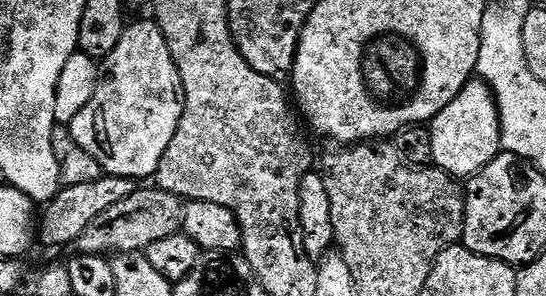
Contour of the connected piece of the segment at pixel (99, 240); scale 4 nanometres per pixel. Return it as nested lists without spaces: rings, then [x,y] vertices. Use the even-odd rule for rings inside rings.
[[[138,188],[134,194],[127,196],[127,200],[119,200],[119,204],[107,208],[103,216],[96,218],[83,231],[83,236],[79,236],[75,244],[76,253],[106,256],[142,253],[151,244],[155,244],[155,240],[182,233],[184,211],[185,202],[179,196],[156,188]]]

